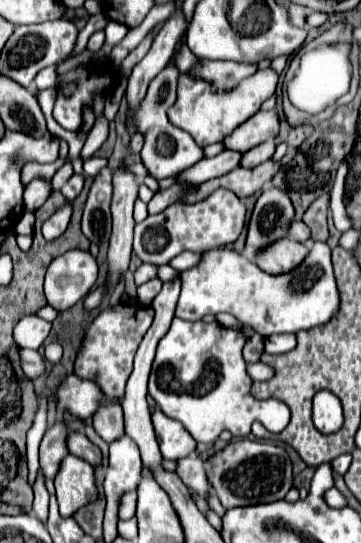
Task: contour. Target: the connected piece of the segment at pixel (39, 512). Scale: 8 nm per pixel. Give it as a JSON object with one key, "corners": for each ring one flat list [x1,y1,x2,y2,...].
{"corners":[[39,469,37,471,37,479,33,485,33,493,35,493,35,503,33,503,33,515,41,521,47,519,47,505,49,505,49,493,45,489,45,475]]}

